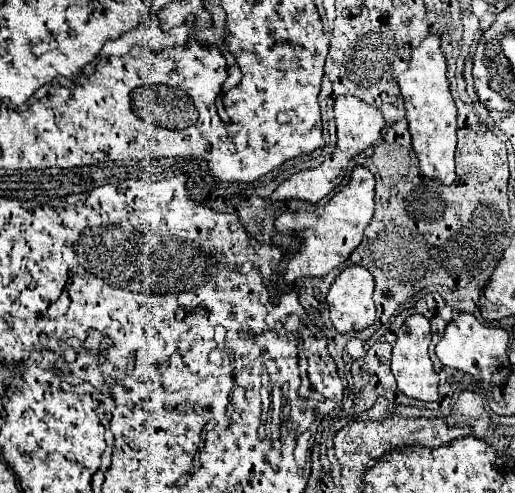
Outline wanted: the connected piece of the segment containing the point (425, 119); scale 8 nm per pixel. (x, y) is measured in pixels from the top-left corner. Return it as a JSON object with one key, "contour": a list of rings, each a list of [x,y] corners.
{"contour":[[[429,35],[413,51],[409,69],[397,77],[401,95],[407,109],[409,133],[413,139],[413,149],[419,157],[421,173],[427,177],[441,179],[445,185],[451,185],[455,175],[455,147],[457,147],[457,107],[449,91],[447,81],[447,59],[441,51],[441,37]]]}

